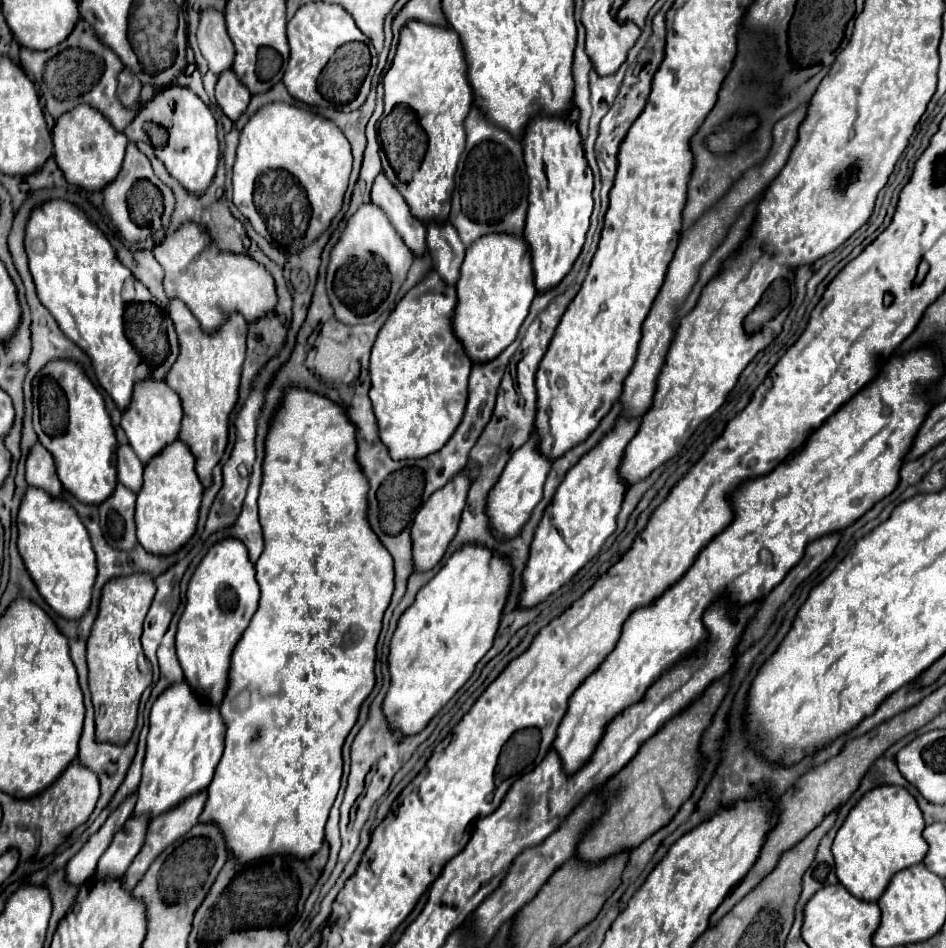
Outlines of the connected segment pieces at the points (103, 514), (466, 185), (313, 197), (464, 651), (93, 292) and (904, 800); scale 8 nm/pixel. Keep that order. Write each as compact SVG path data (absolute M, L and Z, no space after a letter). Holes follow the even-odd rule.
M118 484L114 494L98 508L102 534L114 550L132 552L138 544L134 508L136 508L136 494L124 488L122 484Z
M470 110L464 120L466 150L458 164L456 188L452 196L450 222L458 230L462 244L468 248L486 234L522 234L528 208L528 174L522 144L508 132L488 124L478 110Z
M274 102L274 104L268 104L262 110L258 110L250 118L250 122L244 126L244 130L240 132L240 146L236 152L234 178L232 178L234 206L250 220L252 228L256 232L262 232L262 220L264 220L264 224L266 224L264 238L272 240L286 254L302 252L302 248L306 248L306 244L312 244L314 240L318 240L320 234L324 234L324 230L330 228L334 216L342 210L350 172L352 172L350 142L330 120L324 120L324 118L320 118L304 108L298 108L298 106ZM270 176L296 176L298 182L302 184L302 188L298 184L294 184L294 186L272 184Z
M464 546L444 568L416 594L414 610L406 610L390 640L388 670L390 688L382 712L394 732L418 734L468 682L476 664L492 648L500 614L512 580L512 568L486 548Z
M66 200L46 202L32 212L26 226L26 252L38 298L50 308L62 332L86 352L92 360L98 384L110 394L118 410L124 412L130 406L134 384L144 382L150 374L148 370L140 370L140 358L124 338L124 300L120 294L124 282L132 280L136 302L154 302L154 296L150 296L150 290L134 280L132 272L116 258L102 230Z
M878 786L866 792L850 810L832 844L840 884L864 902L878 902L894 874L906 866L916 866L926 858L928 844L922 838L924 826L922 810L908 790L900 786Z

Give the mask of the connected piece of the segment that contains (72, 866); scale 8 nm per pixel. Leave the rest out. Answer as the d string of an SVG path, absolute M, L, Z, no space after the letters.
M132 794L130 798L126 798L106 820L106 824L82 846L82 850L66 864L66 882L70 886L80 888L94 872L96 872L96 864L102 856L102 852L106 852L106 848L110 846L110 840L114 838L114 834L122 828L122 824L132 816L136 804L136 794Z

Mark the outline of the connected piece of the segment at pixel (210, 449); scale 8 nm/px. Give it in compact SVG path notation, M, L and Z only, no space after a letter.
M170 300L170 318L174 320L180 338L180 356L172 366L166 382L180 396L184 418L180 440L196 458L196 472L204 488L212 486L212 468L220 462L228 446L230 414L238 402L242 364L246 358L246 320L232 314L230 320L216 334L204 334L192 312L180 302Z

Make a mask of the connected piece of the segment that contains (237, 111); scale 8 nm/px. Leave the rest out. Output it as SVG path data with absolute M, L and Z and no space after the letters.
M226 70L216 84L216 100L220 104L220 108L224 110L224 114L236 122L248 108L252 94L248 92L248 88L236 78L236 74L232 70Z

